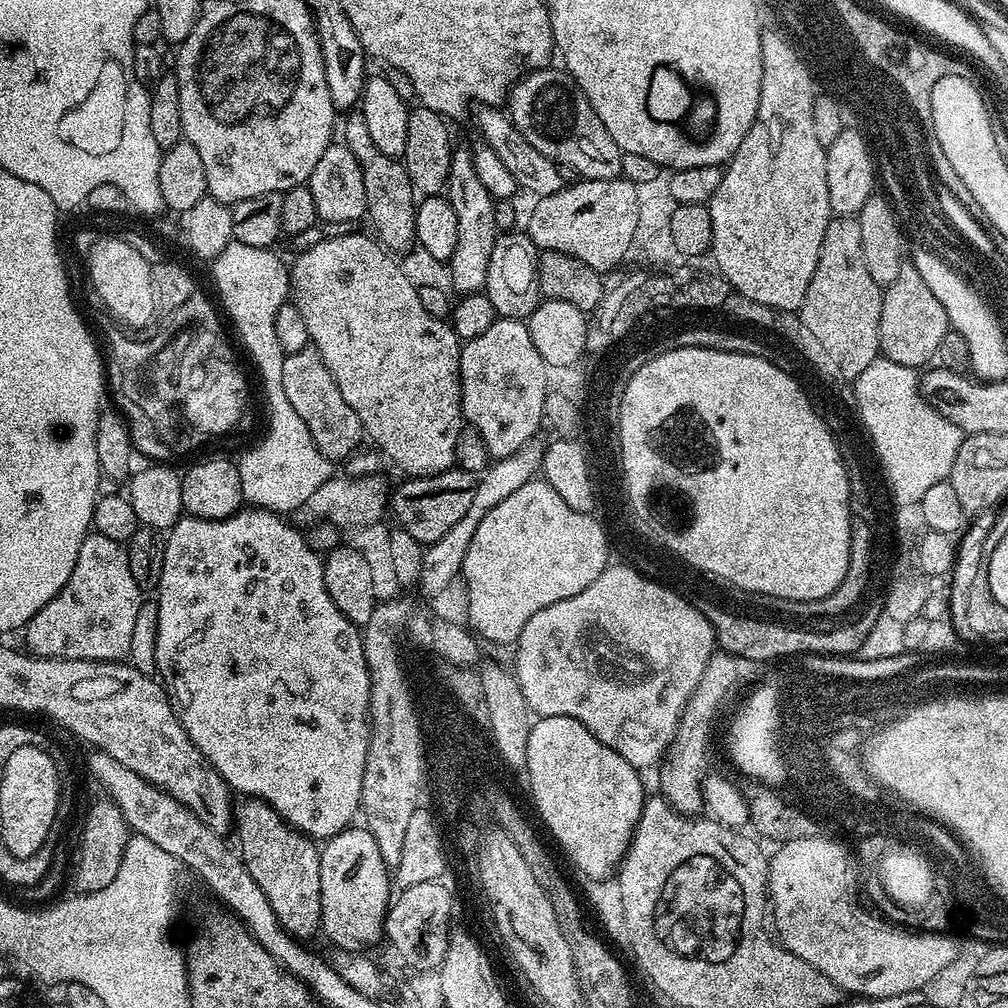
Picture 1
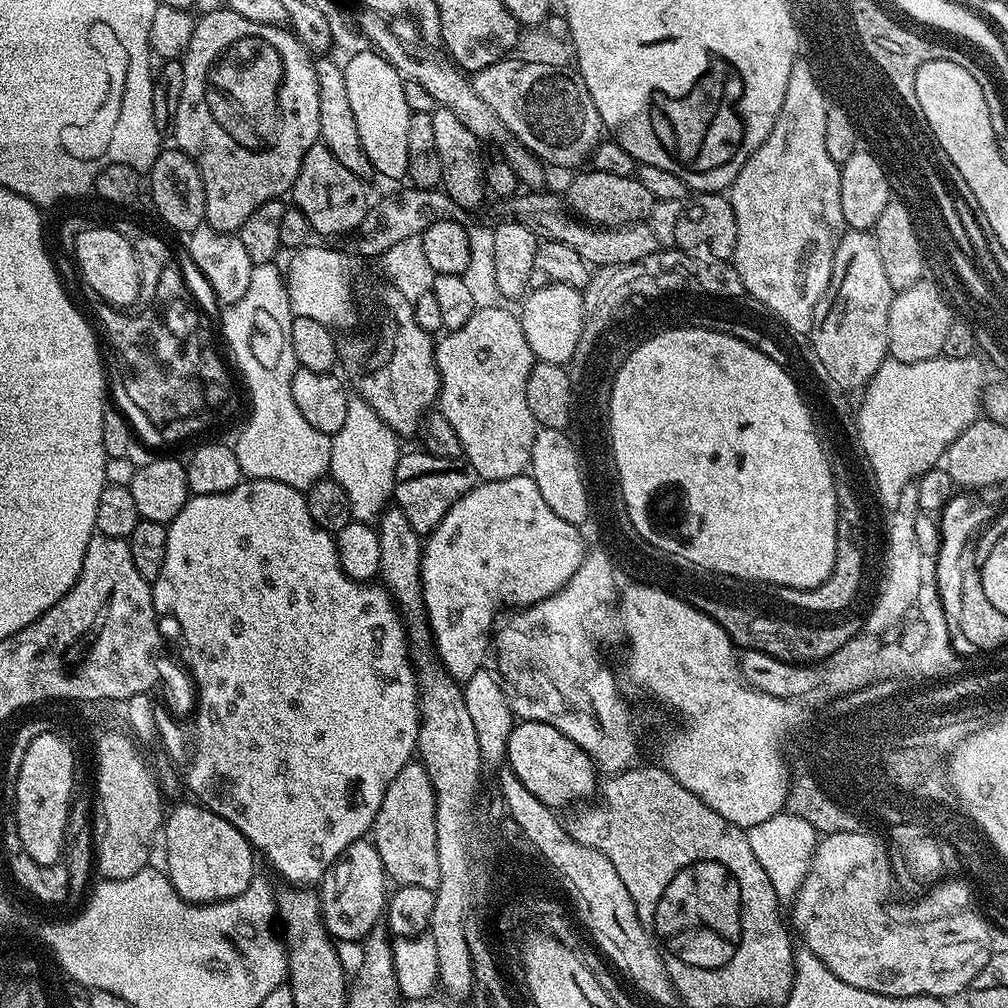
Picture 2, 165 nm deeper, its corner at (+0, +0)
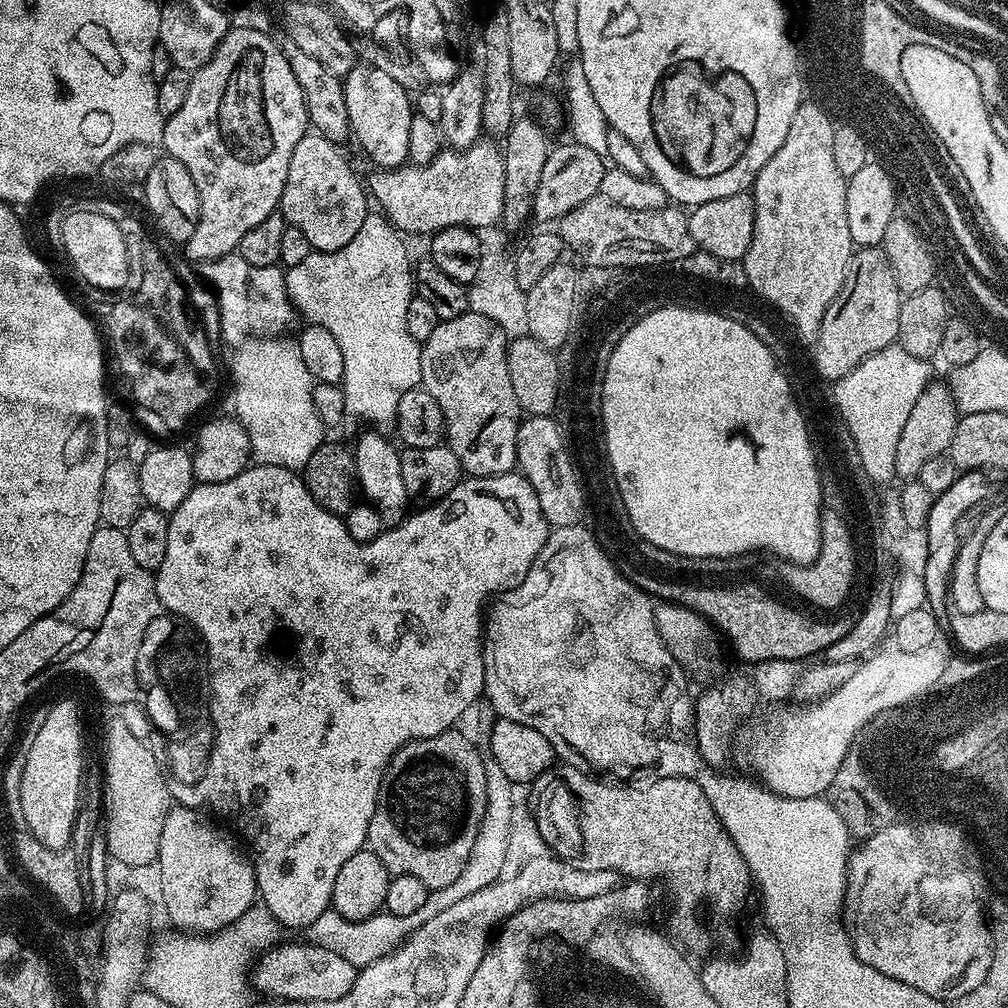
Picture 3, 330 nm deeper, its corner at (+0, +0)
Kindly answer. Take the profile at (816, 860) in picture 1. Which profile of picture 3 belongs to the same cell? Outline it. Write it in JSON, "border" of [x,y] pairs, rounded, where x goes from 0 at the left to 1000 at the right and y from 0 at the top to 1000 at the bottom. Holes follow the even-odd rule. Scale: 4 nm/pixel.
{"border":[[[946,816],[943,820],[921,818],[921,820],[912,820],[911,823],[885,821],[884,824],[870,829],[869,833],[865,833],[861,837],[861,840],[856,841],[848,853],[845,853],[844,880],[837,884],[837,904],[835,906],[836,912],[839,914],[841,930],[845,933],[845,940],[849,943],[849,949],[859,958],[871,962],[871,966],[879,966],[879,970],[887,970],[899,978],[907,978],[907,982],[915,982],[915,986],[923,986],[938,994],[951,992],[955,987],[964,988],[967,980],[975,981],[982,968],[980,963],[984,960],[986,929],[982,924],[981,916],[972,916],[972,868],[977,865],[977,862],[972,857],[974,853],[969,842],[965,841],[960,838],[960,833],[956,830],[951,816]]]}

